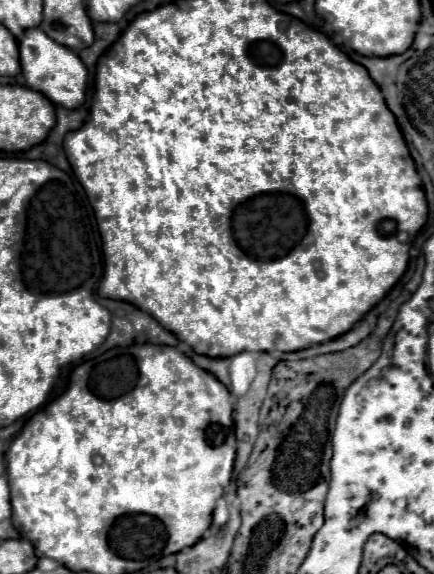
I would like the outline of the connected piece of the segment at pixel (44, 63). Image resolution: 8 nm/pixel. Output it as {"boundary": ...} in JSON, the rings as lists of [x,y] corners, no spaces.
{"boundary":[[[28,29],[20,41],[20,63],[22,63],[22,75],[26,77],[26,85],[42,95],[46,95],[52,103],[62,105],[66,109],[78,109],[84,103],[84,89],[86,89],[86,67],[80,61],[80,57],[66,49],[64,45],[58,45],[42,29]]]}

